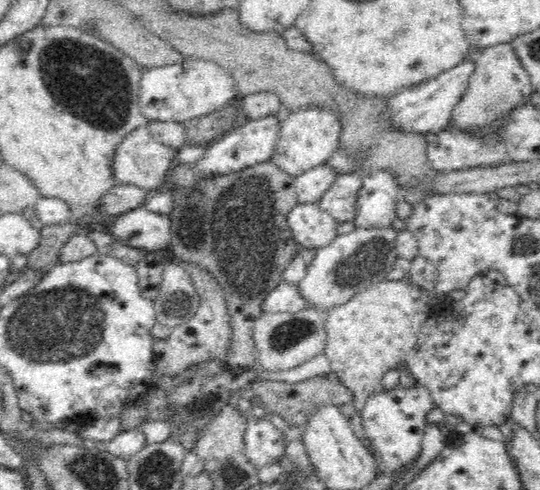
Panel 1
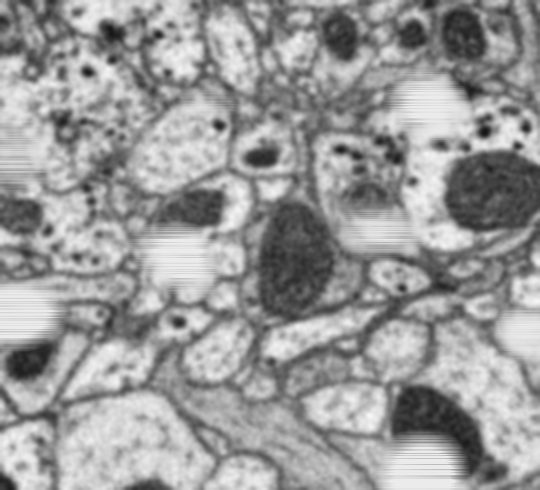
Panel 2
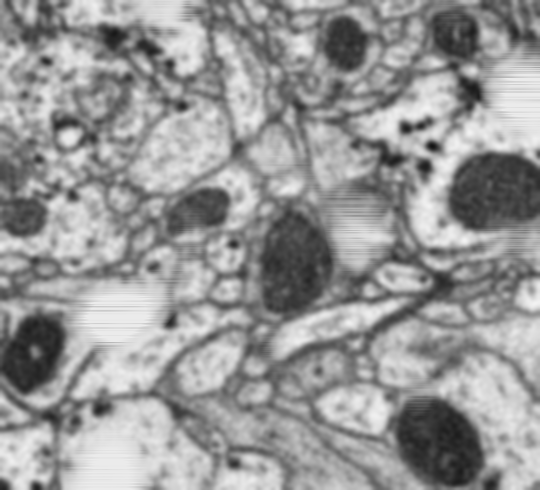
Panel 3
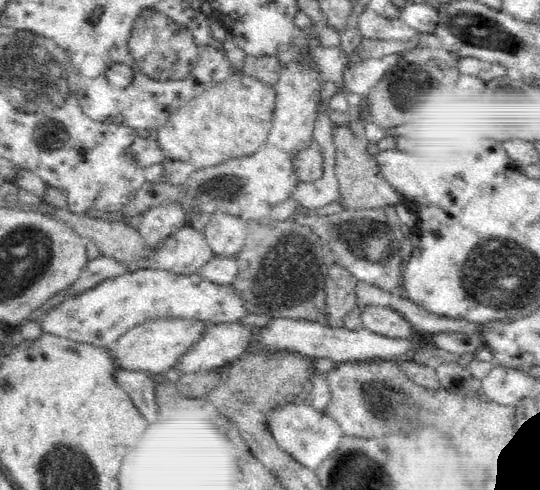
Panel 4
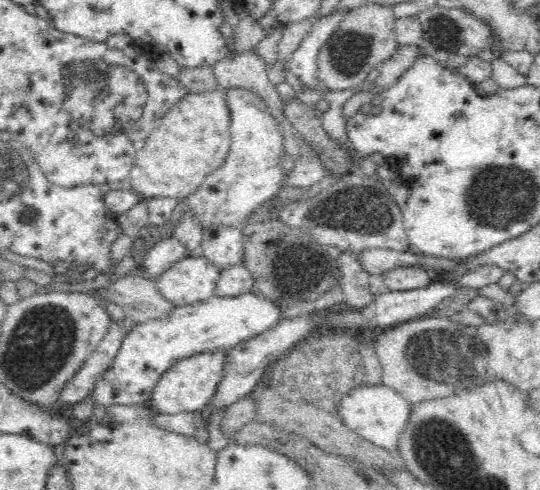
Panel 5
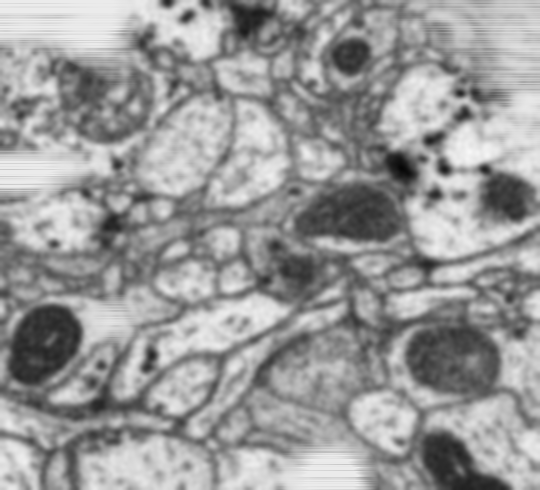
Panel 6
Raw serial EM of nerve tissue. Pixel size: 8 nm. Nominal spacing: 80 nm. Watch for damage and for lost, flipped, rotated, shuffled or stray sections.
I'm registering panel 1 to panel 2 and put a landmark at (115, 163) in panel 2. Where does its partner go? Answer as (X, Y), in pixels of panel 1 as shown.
(433, 308)

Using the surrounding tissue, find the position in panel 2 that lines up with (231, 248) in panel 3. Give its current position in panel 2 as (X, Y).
(231, 248)

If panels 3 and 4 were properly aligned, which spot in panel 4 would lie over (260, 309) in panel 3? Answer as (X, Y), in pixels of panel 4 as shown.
(239, 302)

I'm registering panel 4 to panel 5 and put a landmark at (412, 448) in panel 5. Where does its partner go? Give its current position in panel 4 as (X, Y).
(334, 484)

